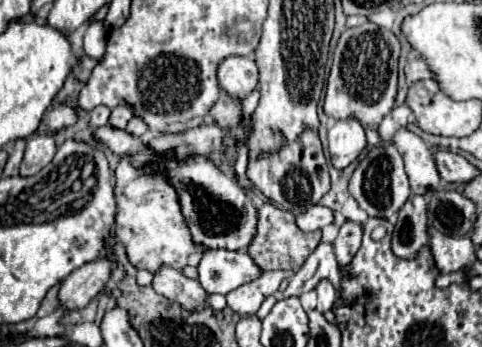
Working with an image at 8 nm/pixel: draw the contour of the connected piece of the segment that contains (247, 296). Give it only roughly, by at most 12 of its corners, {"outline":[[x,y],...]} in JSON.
{"outline":[[294,271],[262,272],[226,294],[226,302],[242,316],[256,314],[280,282]]}

